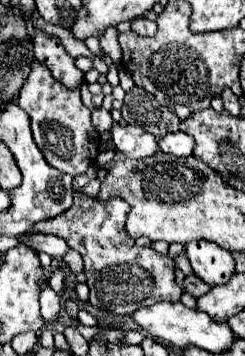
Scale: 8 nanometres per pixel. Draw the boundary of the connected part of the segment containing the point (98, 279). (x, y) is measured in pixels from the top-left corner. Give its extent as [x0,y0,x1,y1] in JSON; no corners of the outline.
[34,191,182,315]

